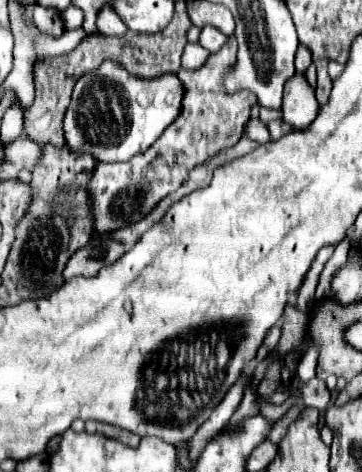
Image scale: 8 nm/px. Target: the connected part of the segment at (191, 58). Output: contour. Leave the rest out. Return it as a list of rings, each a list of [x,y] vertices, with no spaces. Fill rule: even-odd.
[[[188,44],[182,54],[182,68],[188,68],[188,70],[200,68],[208,60],[208,56],[210,52],[204,50],[200,44]]]

